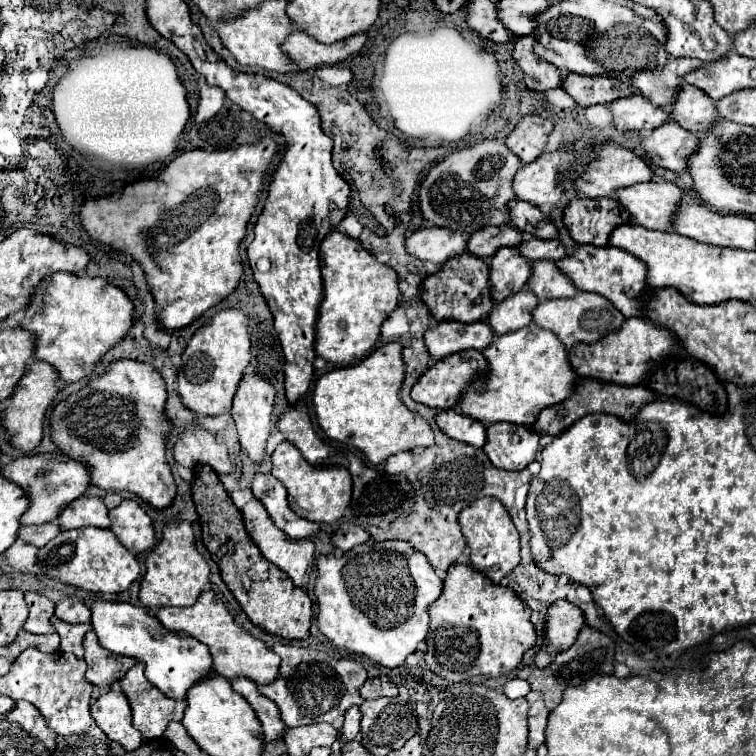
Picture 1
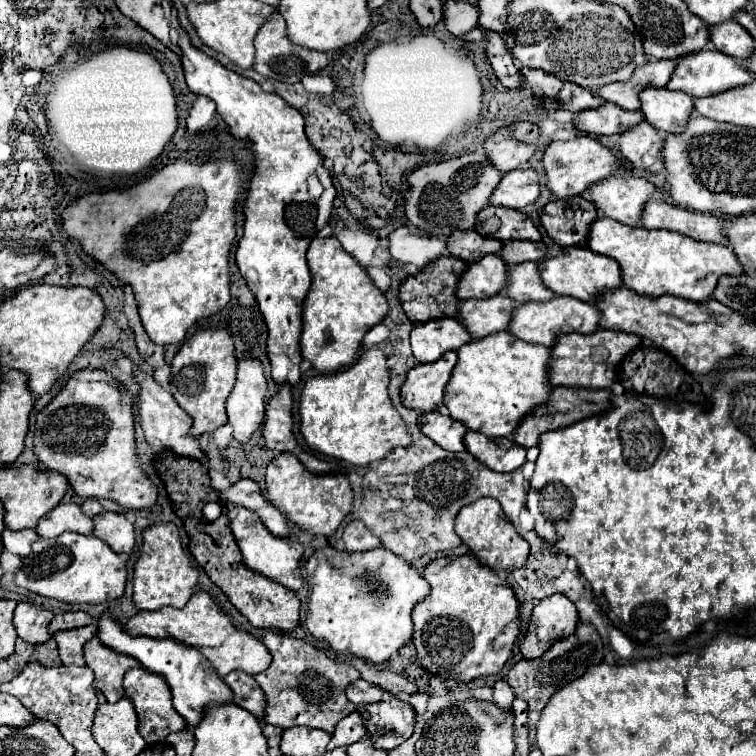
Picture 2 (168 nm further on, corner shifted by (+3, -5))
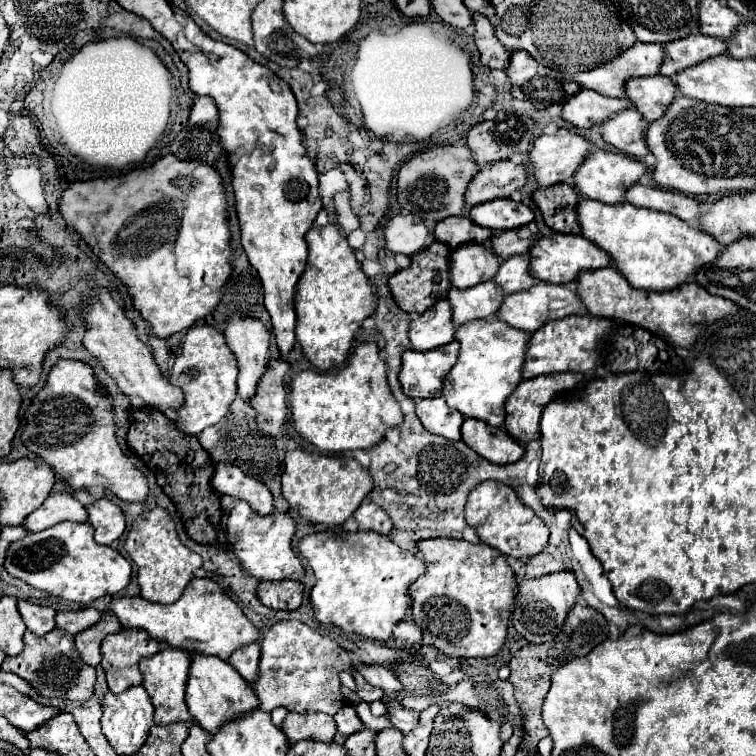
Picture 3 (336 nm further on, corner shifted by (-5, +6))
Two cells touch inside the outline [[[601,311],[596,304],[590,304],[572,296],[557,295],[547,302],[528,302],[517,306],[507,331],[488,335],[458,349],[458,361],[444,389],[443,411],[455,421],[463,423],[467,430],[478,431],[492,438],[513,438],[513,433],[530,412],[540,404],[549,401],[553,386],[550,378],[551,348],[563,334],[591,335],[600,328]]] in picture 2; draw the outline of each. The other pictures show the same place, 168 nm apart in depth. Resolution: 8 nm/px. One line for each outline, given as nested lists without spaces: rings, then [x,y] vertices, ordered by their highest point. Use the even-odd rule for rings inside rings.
[[[557,295],[547,302],[528,302],[517,306],[517,309],[513,312],[508,330],[517,339],[552,348],[557,338],[563,334],[591,335],[591,333],[596,333],[601,329],[600,319],[601,311],[598,310],[596,304],[590,304],[572,296]]]
[[[507,330],[488,335],[484,339],[473,339],[472,342],[460,347],[457,355],[458,361],[444,389],[443,411],[451,419],[463,423],[467,430],[478,431],[492,438],[512,439],[514,431],[523,419],[536,407],[540,407],[540,404],[549,401],[553,390],[549,369],[551,347],[517,339],[510,330]]]

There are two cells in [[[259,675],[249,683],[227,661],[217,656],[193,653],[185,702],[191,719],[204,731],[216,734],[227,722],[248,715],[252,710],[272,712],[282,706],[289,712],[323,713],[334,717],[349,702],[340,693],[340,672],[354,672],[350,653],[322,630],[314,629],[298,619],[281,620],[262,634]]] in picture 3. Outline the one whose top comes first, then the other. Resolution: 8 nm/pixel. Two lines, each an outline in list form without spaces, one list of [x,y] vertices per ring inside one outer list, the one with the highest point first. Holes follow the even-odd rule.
[[[298,619],[281,620],[262,634],[259,675],[249,683],[259,701],[258,709],[272,712],[282,706],[289,712],[323,713],[334,717],[349,702],[340,693],[340,672],[354,672],[350,653],[322,630],[314,629]]]
[[[193,653],[189,671],[185,702],[191,719],[204,731],[216,734],[227,722],[232,722],[258,709],[259,701],[240,673],[227,661],[217,656],[206,656]]]

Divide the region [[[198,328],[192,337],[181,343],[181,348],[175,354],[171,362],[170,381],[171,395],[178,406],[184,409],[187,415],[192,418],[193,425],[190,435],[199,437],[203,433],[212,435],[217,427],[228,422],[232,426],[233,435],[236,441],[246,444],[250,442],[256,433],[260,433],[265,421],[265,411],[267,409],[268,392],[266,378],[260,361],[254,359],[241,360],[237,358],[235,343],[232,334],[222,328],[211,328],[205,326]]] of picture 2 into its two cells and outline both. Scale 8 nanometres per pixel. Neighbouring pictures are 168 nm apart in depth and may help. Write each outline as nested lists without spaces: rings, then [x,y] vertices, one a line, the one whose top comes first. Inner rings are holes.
[[[198,328],[192,337],[181,343],[181,348],[171,362],[171,395],[178,406],[192,418],[190,435],[212,435],[217,427],[227,422],[226,400],[232,393],[237,377],[237,358],[232,334],[222,328]]]
[[[240,359],[233,391],[226,400],[227,422],[230,423],[234,429],[233,439],[243,444],[250,442],[250,439],[252,439],[256,433],[260,433],[263,421],[265,421],[269,389],[266,387],[267,381],[262,369],[260,361]]]

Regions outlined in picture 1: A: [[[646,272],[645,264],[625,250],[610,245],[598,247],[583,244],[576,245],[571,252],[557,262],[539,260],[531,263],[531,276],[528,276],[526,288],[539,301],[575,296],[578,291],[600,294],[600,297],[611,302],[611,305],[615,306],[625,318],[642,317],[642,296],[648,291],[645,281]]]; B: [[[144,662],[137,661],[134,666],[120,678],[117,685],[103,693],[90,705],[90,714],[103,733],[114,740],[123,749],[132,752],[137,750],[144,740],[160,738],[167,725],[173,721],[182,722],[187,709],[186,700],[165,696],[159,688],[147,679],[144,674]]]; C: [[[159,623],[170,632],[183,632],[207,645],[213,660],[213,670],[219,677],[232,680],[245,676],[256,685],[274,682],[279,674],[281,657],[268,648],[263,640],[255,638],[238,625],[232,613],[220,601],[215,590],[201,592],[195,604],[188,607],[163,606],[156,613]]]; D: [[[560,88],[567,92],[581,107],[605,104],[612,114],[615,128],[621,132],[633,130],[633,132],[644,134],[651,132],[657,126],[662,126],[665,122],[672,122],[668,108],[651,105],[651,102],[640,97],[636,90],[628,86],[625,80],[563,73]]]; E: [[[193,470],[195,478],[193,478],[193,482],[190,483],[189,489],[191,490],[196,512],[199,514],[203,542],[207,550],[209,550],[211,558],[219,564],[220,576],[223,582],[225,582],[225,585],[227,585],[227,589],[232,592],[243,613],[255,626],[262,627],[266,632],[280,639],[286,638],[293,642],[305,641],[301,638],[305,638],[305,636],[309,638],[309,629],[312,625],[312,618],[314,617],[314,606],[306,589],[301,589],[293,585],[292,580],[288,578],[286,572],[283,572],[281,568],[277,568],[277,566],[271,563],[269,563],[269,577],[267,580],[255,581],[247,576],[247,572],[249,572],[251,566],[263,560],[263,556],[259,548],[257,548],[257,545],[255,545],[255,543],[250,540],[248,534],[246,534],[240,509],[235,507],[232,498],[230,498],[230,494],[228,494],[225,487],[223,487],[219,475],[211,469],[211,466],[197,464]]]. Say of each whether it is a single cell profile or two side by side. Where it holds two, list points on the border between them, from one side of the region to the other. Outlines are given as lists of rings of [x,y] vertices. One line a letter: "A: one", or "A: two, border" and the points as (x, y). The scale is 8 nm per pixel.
A: two, border (555, 262), (556, 266), (578, 290)
B: two, border (116, 685), (126, 695), (131, 710), (132, 726), (145, 739)
C: one
D: two, border (635, 93), (619, 97), (606, 105)
E: one

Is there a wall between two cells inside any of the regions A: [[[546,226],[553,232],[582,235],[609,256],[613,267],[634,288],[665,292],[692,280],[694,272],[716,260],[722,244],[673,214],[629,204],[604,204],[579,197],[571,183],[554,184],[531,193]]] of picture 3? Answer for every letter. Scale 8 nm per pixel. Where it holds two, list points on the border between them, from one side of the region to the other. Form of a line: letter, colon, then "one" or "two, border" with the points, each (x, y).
A: two, border (579, 197), (574, 210), (581, 234)

